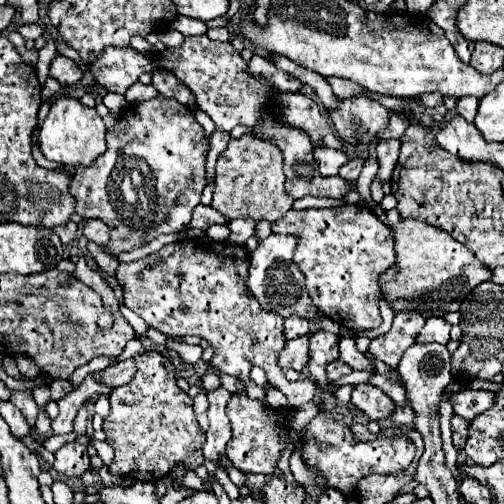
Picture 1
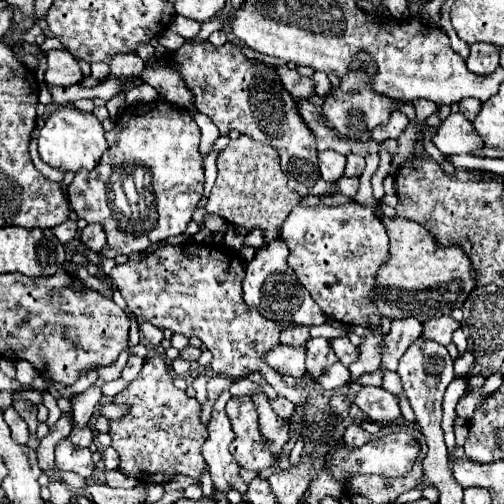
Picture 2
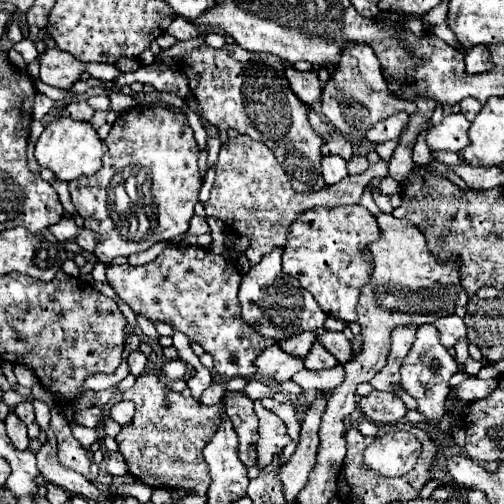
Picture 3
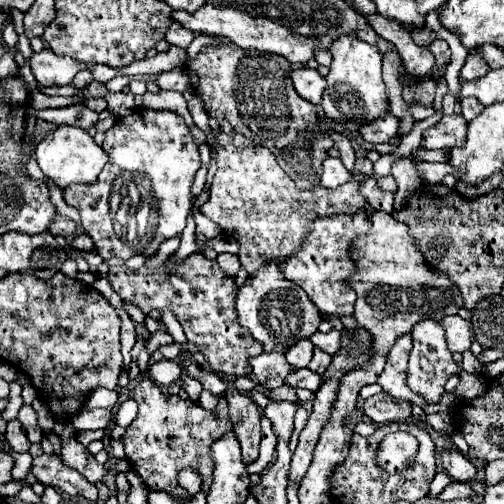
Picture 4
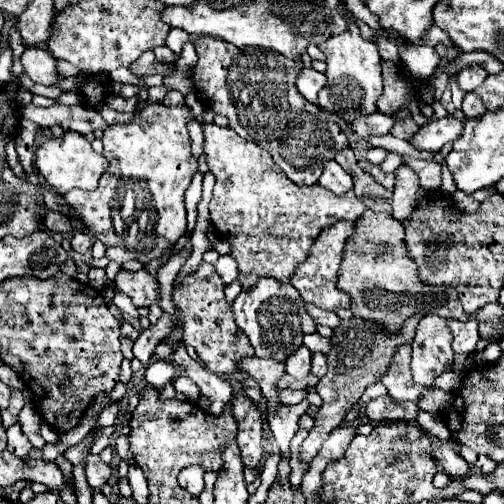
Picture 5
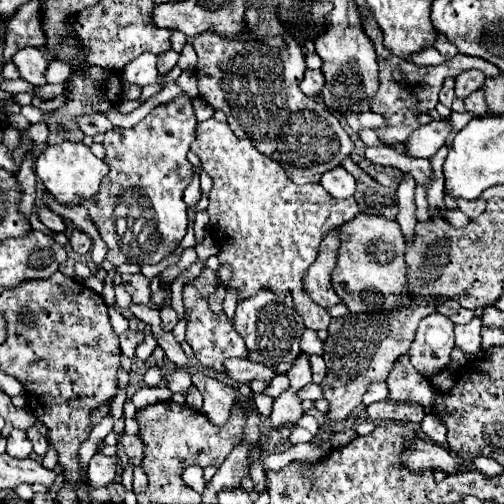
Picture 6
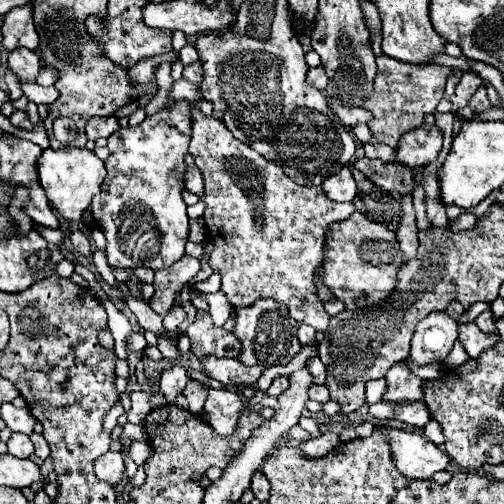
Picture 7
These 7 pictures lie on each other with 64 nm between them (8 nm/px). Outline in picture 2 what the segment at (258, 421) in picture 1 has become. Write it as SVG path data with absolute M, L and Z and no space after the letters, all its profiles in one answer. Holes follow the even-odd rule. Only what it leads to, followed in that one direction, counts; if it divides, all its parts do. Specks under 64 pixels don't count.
M232 396L226 404L226 414L236 434L232 456L236 456L240 466L246 470L268 470L274 464L274 456L264 448L254 402L248 396Z

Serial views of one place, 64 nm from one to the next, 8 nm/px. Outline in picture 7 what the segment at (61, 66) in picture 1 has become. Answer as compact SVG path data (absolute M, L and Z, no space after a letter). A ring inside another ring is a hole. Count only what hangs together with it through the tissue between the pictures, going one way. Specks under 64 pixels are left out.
M16 48L8 54L8 68L24 80L36 82L36 76L38 76L42 64L40 64L40 56L36 56L36 52Z

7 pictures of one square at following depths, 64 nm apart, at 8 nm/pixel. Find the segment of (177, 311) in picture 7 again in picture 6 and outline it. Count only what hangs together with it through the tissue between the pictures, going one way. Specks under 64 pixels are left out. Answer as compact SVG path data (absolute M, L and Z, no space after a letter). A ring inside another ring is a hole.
M164 308L164 310L160 310L160 316L162 316L162 328L164 328L166 332L172 332L172 328L176 326L176 322L180 320L180 316L176 314L174 308Z

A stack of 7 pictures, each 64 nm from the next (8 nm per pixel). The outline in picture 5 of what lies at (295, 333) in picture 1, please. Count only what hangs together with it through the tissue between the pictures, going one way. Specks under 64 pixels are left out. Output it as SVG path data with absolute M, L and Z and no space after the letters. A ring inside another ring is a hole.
M304 346L298 348L298 352L286 360L286 372L298 380L306 378L310 374L310 356L312 354Z

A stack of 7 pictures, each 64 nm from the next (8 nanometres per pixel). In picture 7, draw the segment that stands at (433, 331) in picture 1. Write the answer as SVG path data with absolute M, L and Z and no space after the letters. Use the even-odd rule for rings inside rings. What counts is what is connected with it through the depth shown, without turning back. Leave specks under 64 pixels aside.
M468 322L468 324L460 324L460 336L458 336L458 340L464 344L466 354L470 358L478 358L488 348L494 348L498 344L500 336L498 336L498 332L486 334L474 322Z

